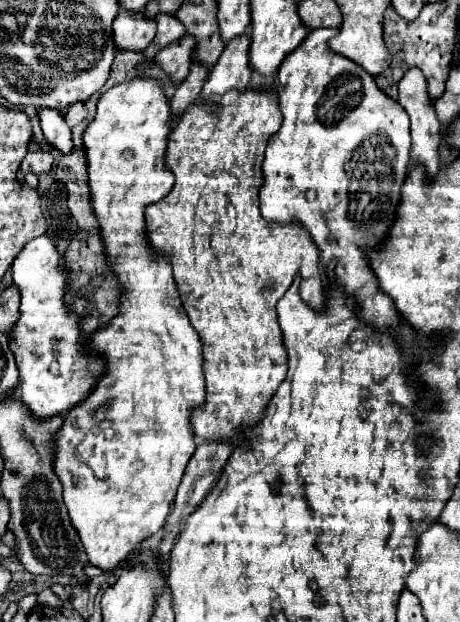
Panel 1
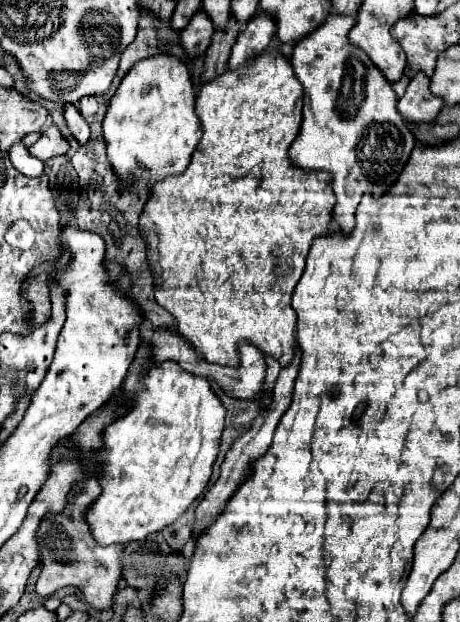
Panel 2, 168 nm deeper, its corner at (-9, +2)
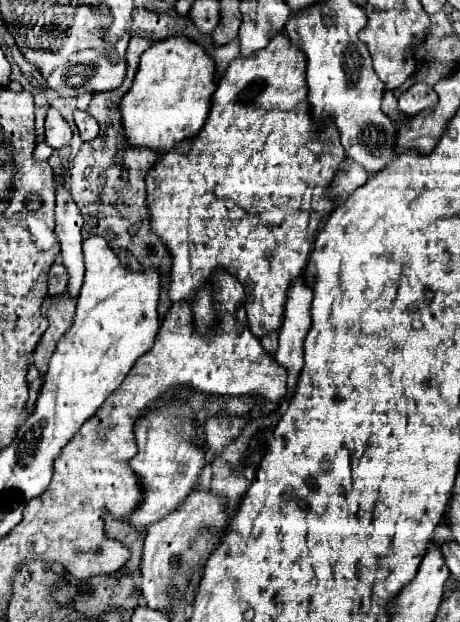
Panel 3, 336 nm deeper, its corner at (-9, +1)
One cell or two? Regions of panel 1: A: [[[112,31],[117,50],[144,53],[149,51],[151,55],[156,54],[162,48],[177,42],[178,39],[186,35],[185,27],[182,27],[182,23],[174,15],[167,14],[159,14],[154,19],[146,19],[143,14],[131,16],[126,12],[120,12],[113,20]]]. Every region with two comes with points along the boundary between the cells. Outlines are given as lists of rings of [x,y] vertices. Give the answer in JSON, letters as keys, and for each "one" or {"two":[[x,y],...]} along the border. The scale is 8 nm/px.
{"A":{"two":[[154,19],[155,34],[149,44],[149,50]]}}

